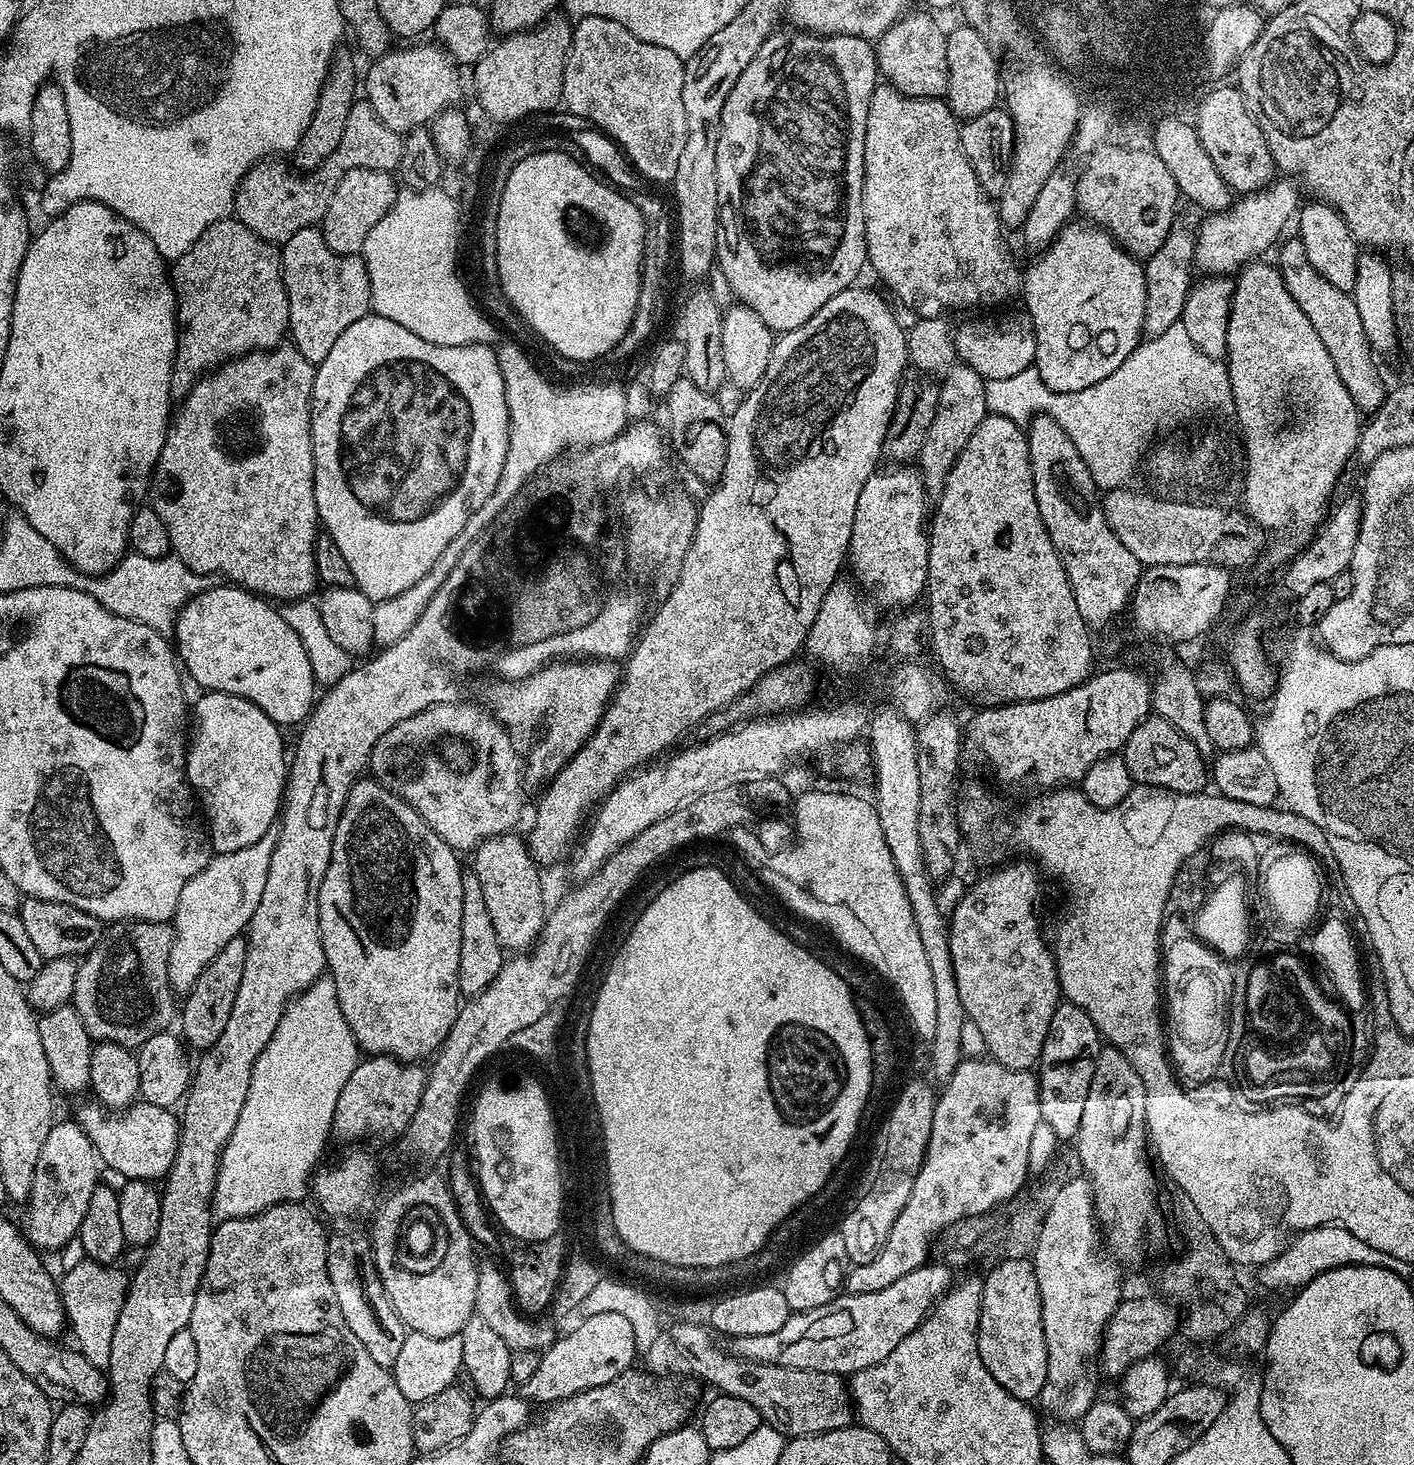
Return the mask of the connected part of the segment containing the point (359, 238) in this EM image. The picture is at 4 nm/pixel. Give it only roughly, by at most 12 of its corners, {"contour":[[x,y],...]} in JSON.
{"contour":[[348,168],[322,208],[340,256],[363,253],[366,234],[398,195],[393,173]]}

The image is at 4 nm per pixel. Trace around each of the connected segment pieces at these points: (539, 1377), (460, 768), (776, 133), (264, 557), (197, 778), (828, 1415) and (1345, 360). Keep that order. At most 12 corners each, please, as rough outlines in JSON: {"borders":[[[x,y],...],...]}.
{"borders":[[[622,1314],[584,1316],[519,1385],[551,1406],[614,1382],[638,1355]],[[487,707],[390,726],[367,771],[457,854],[511,833],[522,757]],[[773,31],[718,134],[718,272],[773,334],[868,264],[857,36]],[[291,343],[179,401],[157,503],[190,570],[317,591],[312,390]],[[246,698],[194,705],[184,770],[212,851],[277,823],[281,725]],[[704,1352],[691,1375],[785,1438],[853,1423],[843,1375]],[[1298,238],[1279,245],[1290,298],[1314,326],[1357,411],[1386,387],[1351,292],[1326,282]]]}

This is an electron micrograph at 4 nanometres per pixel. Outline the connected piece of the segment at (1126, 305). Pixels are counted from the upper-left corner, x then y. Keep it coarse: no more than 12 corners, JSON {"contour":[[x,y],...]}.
{"contour":[[1069,223],[1022,276],[1055,392],[1110,378],[1142,340],[1144,264]]}

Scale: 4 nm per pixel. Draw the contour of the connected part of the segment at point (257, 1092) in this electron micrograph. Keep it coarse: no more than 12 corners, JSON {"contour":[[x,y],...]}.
{"contour":[[331,975],[288,1001],[220,1155],[220,1220],[300,1202],[361,1059]]}

